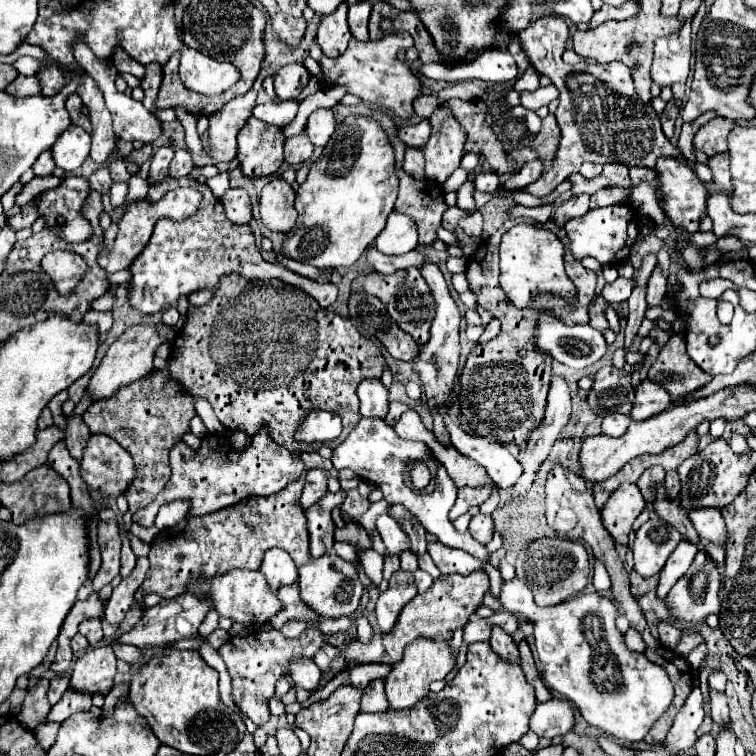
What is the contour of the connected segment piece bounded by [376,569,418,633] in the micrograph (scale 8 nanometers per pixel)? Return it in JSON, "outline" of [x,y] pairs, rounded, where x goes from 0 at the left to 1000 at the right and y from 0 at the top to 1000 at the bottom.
{"outline":[[[526,753],[516,763],[513,779],[503,787],[497,795],[497,816],[500,816],[500,829],[505,837],[516,837],[521,832],[521,824],[526,821],[529,808],[540,795],[550,790],[550,774],[548,774],[548,761],[545,755]]]}

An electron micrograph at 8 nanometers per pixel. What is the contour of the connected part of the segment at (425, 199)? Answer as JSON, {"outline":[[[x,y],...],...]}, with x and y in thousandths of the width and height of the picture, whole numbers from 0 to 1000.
{"outline":[[[524,224],[529,237],[529,255],[521,276],[545,287],[553,298],[553,327],[571,327],[579,316],[577,306],[585,298],[585,284],[593,276],[587,266],[587,253],[579,242],[561,237],[553,239],[537,231],[532,224]]]}

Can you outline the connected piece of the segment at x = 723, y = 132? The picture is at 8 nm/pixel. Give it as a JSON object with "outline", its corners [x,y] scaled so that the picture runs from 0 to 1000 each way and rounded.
{"outline":[[[955,155],[939,157],[918,179],[918,194],[931,200],[937,208],[960,200],[963,197],[960,181],[963,181],[966,171],[974,168],[974,165],[979,165],[979,160],[963,160],[963,157],[955,157]]]}

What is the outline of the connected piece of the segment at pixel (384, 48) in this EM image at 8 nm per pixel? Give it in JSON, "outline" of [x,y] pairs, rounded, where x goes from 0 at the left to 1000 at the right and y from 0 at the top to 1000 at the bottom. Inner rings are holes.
{"outline":[[[513,44],[500,54],[484,57],[466,49],[460,65],[452,73],[442,78],[426,73],[421,83],[437,110],[458,110],[460,123],[474,126],[479,134],[513,142],[524,155],[540,160],[548,152],[548,131],[558,126],[558,107],[548,94],[542,94],[537,83],[526,81],[524,74],[530,65],[540,66],[546,60],[548,53],[540,44]]]}

